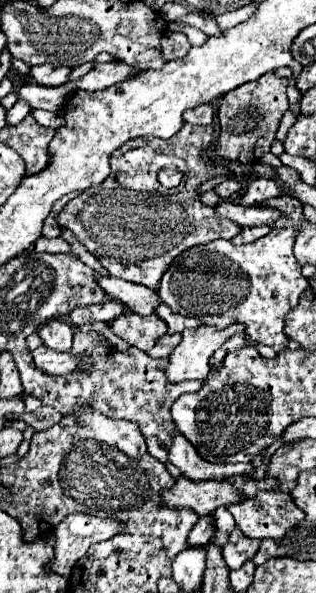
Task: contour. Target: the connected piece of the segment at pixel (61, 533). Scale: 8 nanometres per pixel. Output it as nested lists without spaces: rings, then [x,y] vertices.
[[[85,513],[67,515],[55,529],[55,561],[49,565],[55,573],[69,577],[77,559],[81,559],[93,543],[107,541],[123,531],[123,521],[101,519]]]

